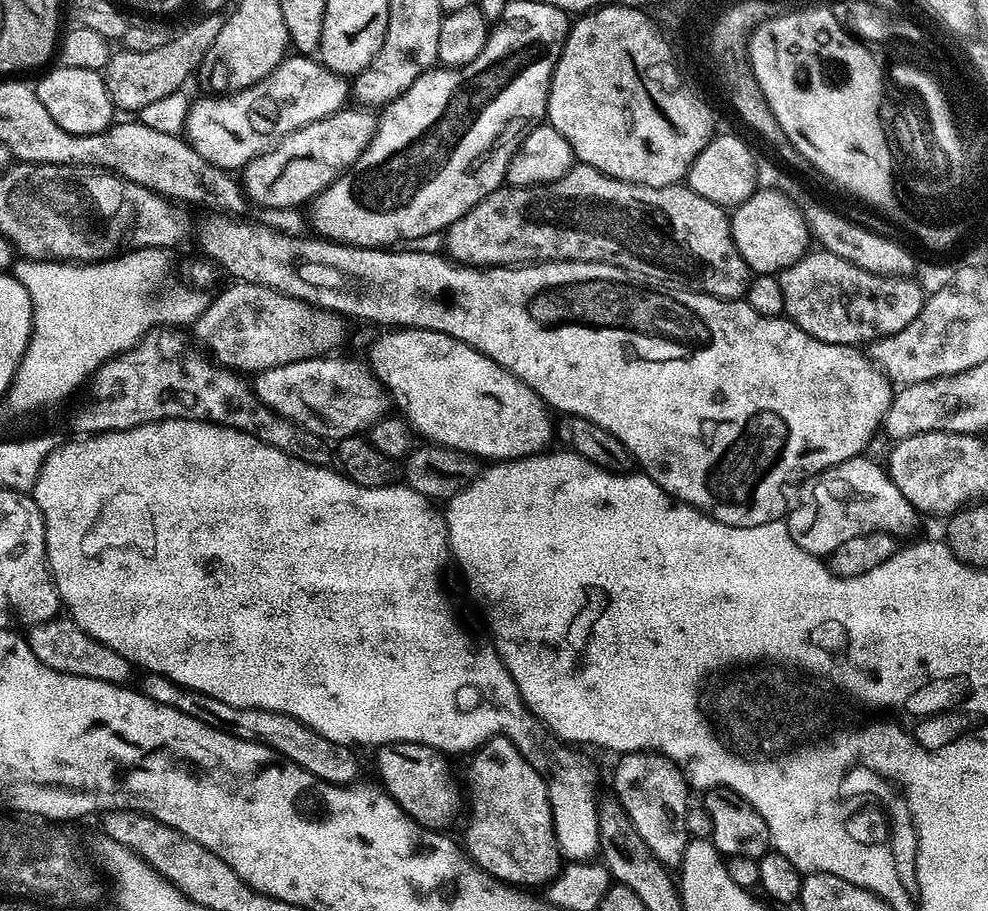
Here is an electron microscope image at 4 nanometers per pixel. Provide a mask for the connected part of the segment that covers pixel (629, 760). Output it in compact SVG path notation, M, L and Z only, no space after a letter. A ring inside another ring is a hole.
M654 750L625 753L619 757L619 760L620 762L614 766L612 778L620 778L620 774L638 774L638 786L644 786L642 784L642 776L644 776L642 764L646 766L646 786L654 786L654 796L642 796L642 812L627 810L627 814L651 852L667 867L677 867L690 839L690 834L687 834L685 830L688 800L692 798L692 792L682 784L674 786L670 778L658 778L658 774L681 778L685 773L684 770L674 759ZM658 764L660 764L660 772L658 772Z

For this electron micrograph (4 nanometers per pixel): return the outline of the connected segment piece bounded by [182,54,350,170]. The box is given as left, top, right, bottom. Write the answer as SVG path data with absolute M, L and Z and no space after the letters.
M292 54L281 60L273 72L248 88L207 95L189 103L183 135L206 162L225 170L240 170L272 147L280 137L339 112L349 99L350 84L321 64L319 59L308 54Z

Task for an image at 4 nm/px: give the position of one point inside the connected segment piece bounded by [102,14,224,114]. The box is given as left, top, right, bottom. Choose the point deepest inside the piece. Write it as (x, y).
(133, 79)

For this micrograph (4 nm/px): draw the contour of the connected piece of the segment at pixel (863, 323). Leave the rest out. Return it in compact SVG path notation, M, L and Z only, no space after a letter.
M823 250L806 254L779 277L786 302L784 316L806 334L831 344L868 346L884 336L898 334L918 318L926 299L925 292L908 284L912 282L907 279L876 276Z

